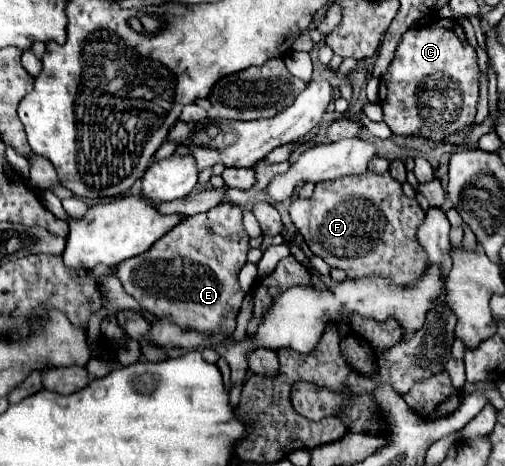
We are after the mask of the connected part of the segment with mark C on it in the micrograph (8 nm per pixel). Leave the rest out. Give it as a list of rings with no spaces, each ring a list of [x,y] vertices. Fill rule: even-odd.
[[[437,18],[425,26],[411,28],[399,42],[379,82],[383,122],[393,134],[417,136],[423,132],[423,138],[429,142],[441,142],[447,134],[463,130],[475,118],[479,100],[477,54],[455,18]]]

